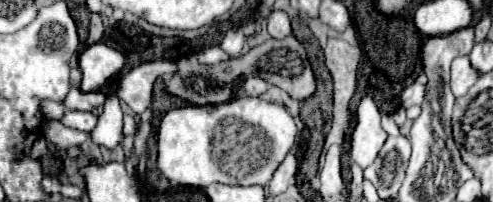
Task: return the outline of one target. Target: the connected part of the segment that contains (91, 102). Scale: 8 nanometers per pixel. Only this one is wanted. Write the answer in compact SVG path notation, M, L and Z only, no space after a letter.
M73 83L71 85L71 91L69 91L69 95L65 97L65 107L67 109L77 109L77 111L93 111L93 109L97 109L97 107L101 107L103 105L103 101L105 101L105 95L103 93L89 93L89 95L85 95L83 91L77 91L77 83Z

